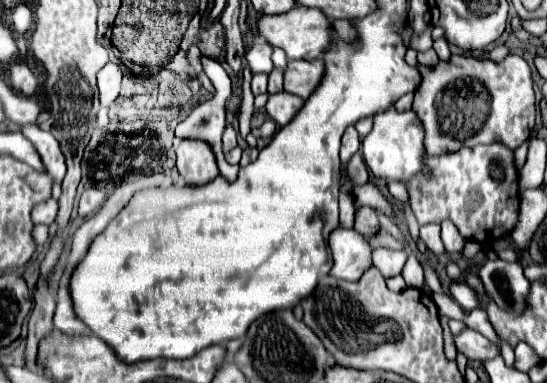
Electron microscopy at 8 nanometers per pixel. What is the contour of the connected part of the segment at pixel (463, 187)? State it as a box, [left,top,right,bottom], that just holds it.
[406,143,520,243]

